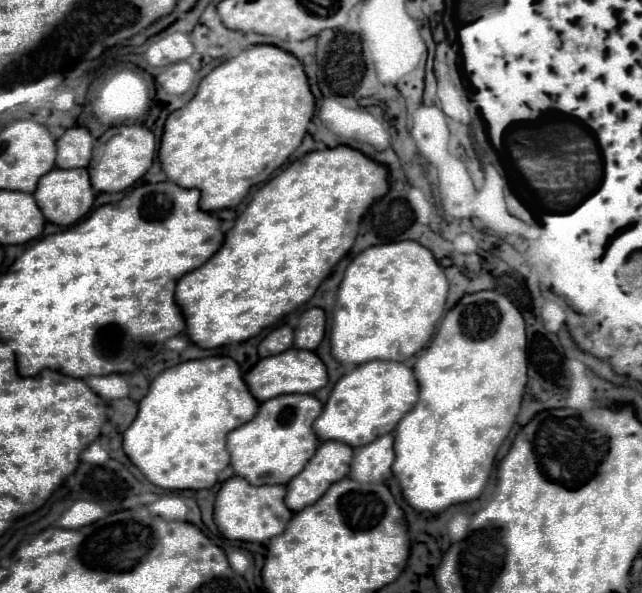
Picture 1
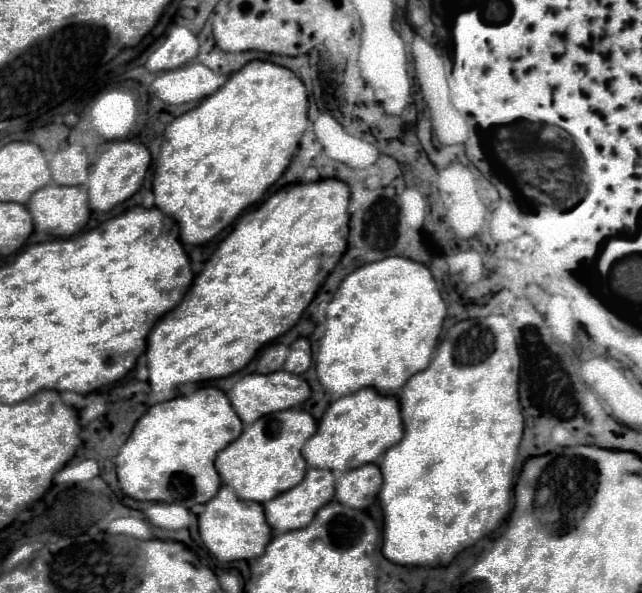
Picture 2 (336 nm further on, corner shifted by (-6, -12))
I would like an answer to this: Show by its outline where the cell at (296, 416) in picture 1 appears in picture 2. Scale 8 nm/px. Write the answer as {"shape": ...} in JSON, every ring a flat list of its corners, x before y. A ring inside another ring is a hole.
{"shape":[[300,408,282,410,246,426,242,436,228,444,216,456,216,470,224,486,234,488,240,500,268,502,274,496,294,488,306,474,306,462,300,454,302,444,316,432,316,420]]}

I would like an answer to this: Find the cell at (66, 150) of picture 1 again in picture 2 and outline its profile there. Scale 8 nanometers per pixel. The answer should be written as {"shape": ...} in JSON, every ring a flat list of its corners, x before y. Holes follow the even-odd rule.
{"shape":[[80,144,66,146,50,158,50,172,56,184,84,184,88,176,88,154]]}

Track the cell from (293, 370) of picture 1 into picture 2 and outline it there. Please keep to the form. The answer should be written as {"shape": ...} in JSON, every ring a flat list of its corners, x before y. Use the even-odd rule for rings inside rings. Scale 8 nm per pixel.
{"shape":[[284,370,266,374,266,376,264,374,248,374,248,376,240,378,228,392,228,400,230,400,232,408,236,410,236,414,240,416,244,426,250,426,254,420,258,420,266,414,300,406,308,396,310,396,308,382,290,372,284,372]]}

